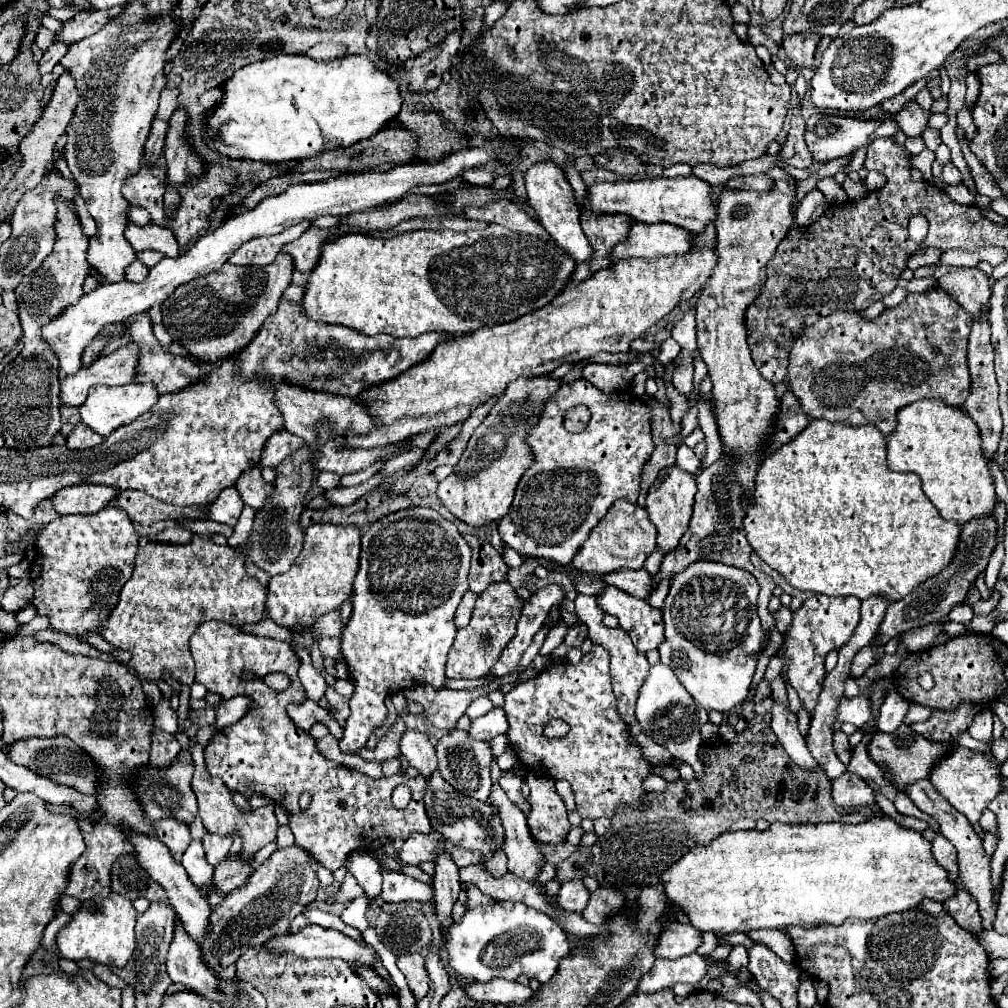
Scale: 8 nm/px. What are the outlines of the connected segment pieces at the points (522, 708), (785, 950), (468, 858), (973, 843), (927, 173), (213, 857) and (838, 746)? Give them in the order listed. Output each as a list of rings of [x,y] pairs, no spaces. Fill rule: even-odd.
[[[593,645],[579,665],[555,661],[537,677],[517,683],[505,695],[503,709],[511,725],[507,735],[519,763],[537,775],[569,781],[583,819],[613,819],[617,805],[641,809],[647,795],[643,779],[653,773],[653,765],[643,757],[641,745],[617,713],[605,649]],[[553,719],[565,721],[569,733],[557,739],[545,737],[543,729]]]
[[[761,929],[761,931],[751,931],[747,933],[755,943],[767,945],[771,951],[775,951],[785,963],[795,963],[795,949],[793,941],[789,939],[787,933],[775,931],[775,929]]]
[[[451,847],[451,857],[459,867],[467,867],[483,861],[483,857],[475,857],[475,853],[467,853],[467,849],[455,849],[455,847]]]
[[[923,779],[923,781],[917,781],[915,785],[911,785],[911,789],[905,789],[909,799],[921,809],[925,811],[927,815],[935,817],[941,825],[941,833],[955,845],[957,849],[957,857],[959,857],[959,877],[961,877],[961,883],[967,887],[967,891],[977,899],[979,903],[979,911],[983,913],[983,927],[985,929],[991,929],[991,923],[995,919],[995,903],[993,903],[993,885],[991,885],[991,877],[989,877],[989,861],[991,857],[985,855],[983,851],[983,845],[981,845],[981,839],[973,833],[971,829],[971,823],[967,821],[967,817],[963,817],[963,813],[959,813],[947,799],[943,799],[939,793],[935,793],[933,785]]]
[[[925,149],[925,151],[921,151],[919,155],[915,155],[911,159],[911,165],[923,173],[925,181],[931,181],[933,179],[933,175],[931,175],[931,163],[933,161],[935,161],[935,153],[929,151],[929,149]]]
[[[205,835],[205,855],[207,861],[215,867],[221,859],[227,857],[229,849],[231,849],[231,837],[229,835]]]
[[[837,731],[837,733],[833,735],[833,743],[835,743],[835,751],[837,751],[839,759],[843,761],[843,765],[847,765],[847,763],[849,763],[849,759],[851,759],[851,757],[847,757],[847,749],[849,749],[849,737],[847,737],[843,731]]]

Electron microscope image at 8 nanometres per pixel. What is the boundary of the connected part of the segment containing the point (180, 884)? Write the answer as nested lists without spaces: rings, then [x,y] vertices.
[[[135,833],[135,835],[131,835],[131,839],[133,839],[133,845],[135,845],[135,849],[137,849],[139,865],[143,865],[145,871],[151,875],[151,879],[157,881],[157,883],[167,891],[169,903],[175,907],[177,915],[181,917],[183,927],[187,929],[187,933],[189,933],[197,943],[201,943],[201,941],[209,935],[209,923],[211,923],[209,919],[211,919],[211,913],[213,913],[209,899],[203,897],[203,895],[199,893],[199,889],[195,889],[195,887],[191,885],[191,879],[187,877],[183,865],[177,863],[177,861],[171,857],[169,849],[167,849],[157,837],[143,837],[143,835]]]

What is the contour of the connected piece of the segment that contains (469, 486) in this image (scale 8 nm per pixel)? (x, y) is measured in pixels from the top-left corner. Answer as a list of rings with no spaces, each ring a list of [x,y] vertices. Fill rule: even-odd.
[[[549,373],[531,379],[519,377],[497,399],[487,419],[471,435],[463,457],[455,465],[455,473],[439,483],[439,499],[457,519],[471,525],[483,525],[499,521],[507,515],[519,479],[535,463],[535,455],[527,445],[529,431],[539,425],[545,403],[559,391],[561,385],[563,379],[551,377]]]

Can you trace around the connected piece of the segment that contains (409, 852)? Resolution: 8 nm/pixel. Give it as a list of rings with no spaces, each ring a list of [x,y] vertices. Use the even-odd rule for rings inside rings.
[[[411,833],[403,843],[401,859],[411,865],[417,865],[419,861],[433,861],[433,847],[437,839],[443,839],[443,837],[439,837],[439,833],[429,833],[429,835]]]

